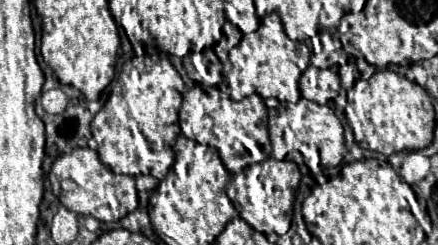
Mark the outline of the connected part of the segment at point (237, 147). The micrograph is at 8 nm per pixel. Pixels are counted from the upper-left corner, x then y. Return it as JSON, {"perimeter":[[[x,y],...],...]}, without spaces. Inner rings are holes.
{"perimeter":[[[197,85],[183,95],[183,105],[178,115],[181,133],[201,145],[215,147],[229,173],[241,173],[247,165],[261,163],[271,157],[267,107],[259,95],[233,101],[217,89],[203,89]]]}

